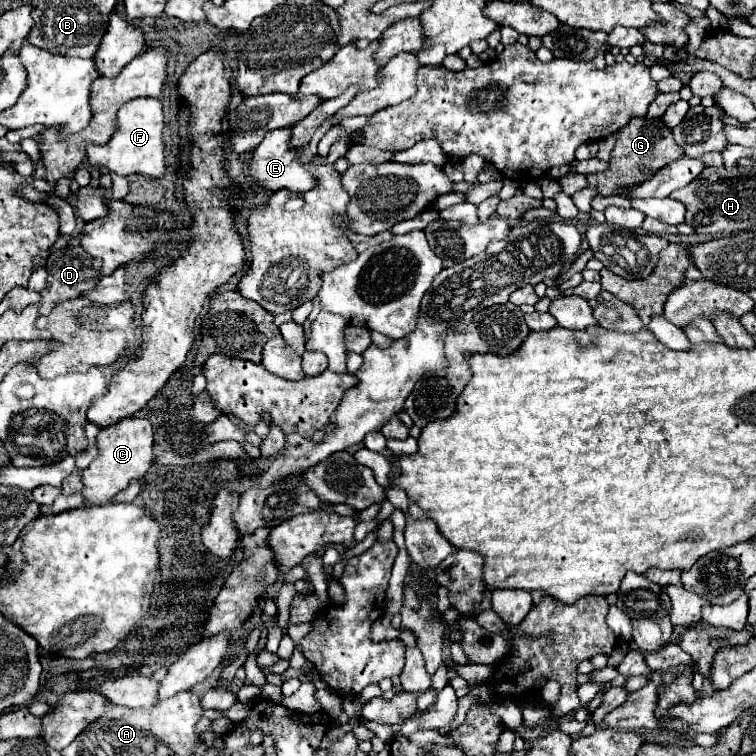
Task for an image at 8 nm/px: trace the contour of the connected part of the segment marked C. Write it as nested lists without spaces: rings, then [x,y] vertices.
[[[122,419],[116,427],[106,427],[98,433],[96,445],[98,445],[98,457],[96,461],[90,463],[88,469],[82,471],[82,481],[84,481],[84,497],[86,501],[90,499],[90,489],[92,489],[92,505],[104,505],[110,503],[116,491],[124,489],[130,485],[132,479],[140,481],[146,471],[150,469],[150,463],[154,459],[152,453],[152,443],[154,443],[154,431],[152,423],[148,419]]]

